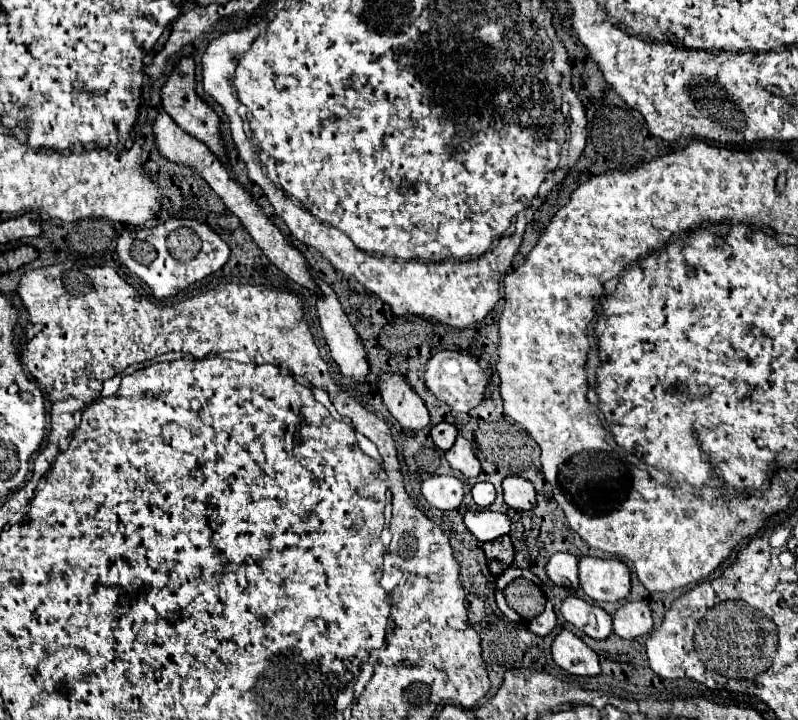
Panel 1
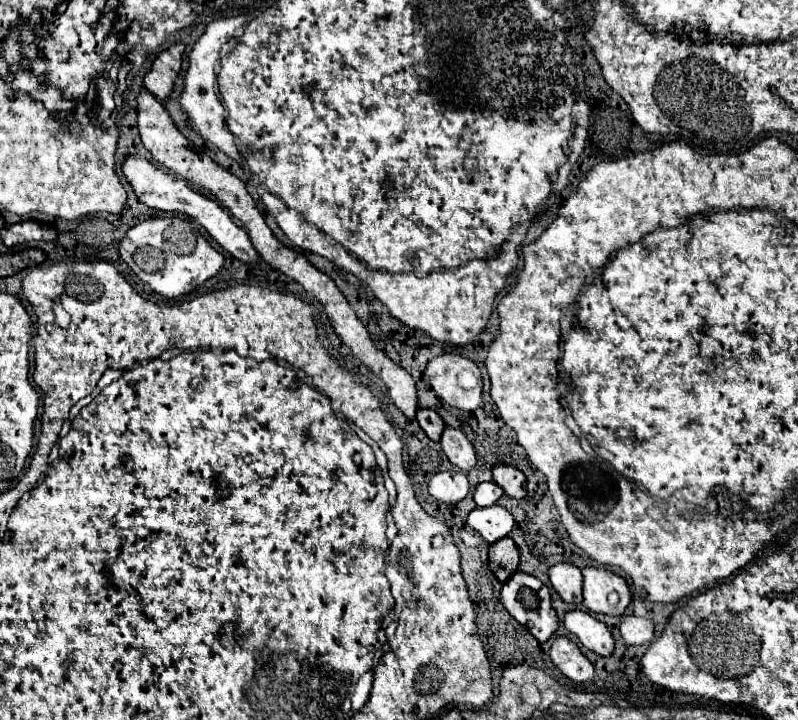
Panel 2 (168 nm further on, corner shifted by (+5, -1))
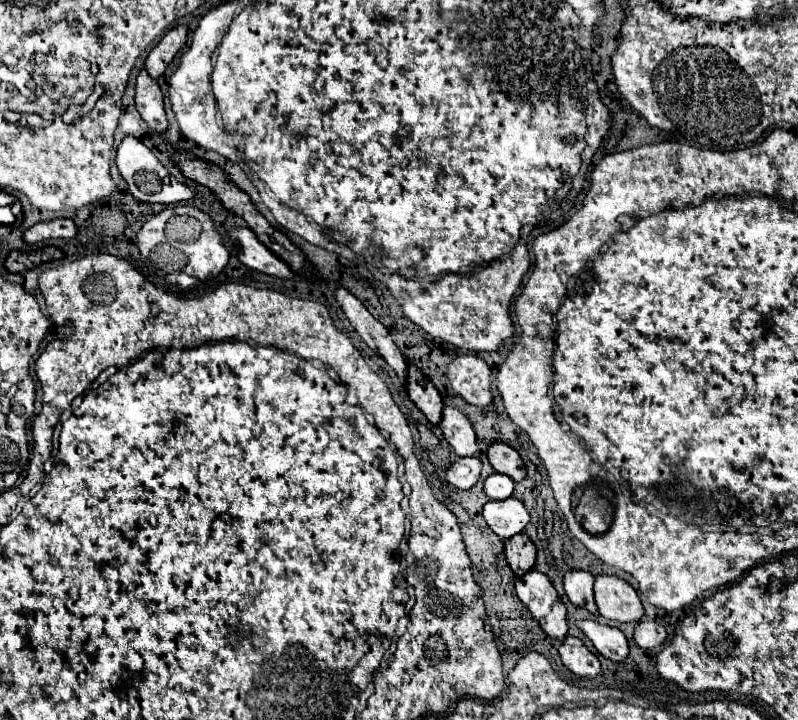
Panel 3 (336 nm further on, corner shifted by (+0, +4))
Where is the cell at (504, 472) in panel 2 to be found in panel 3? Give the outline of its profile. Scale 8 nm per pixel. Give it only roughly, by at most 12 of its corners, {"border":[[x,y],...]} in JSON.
{"border":[[494,442],[486,450],[496,472],[514,482],[526,478],[524,462],[512,446]]}

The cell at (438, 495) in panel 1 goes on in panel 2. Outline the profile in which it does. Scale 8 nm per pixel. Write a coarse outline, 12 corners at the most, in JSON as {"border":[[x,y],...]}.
{"border":[[459,471],[435,473],[429,493],[439,503],[457,503],[469,493]]}

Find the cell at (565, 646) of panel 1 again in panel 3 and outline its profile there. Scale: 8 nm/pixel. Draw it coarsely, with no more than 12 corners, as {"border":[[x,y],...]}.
{"border":[[566,636],[558,648],[576,676],[596,676],[598,658],[580,638]]}

